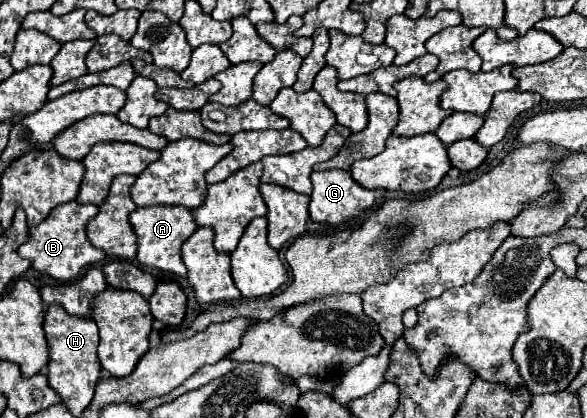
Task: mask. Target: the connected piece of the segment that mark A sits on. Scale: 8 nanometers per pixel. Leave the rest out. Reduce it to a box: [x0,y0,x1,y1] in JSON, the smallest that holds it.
[130,206,198,276]

